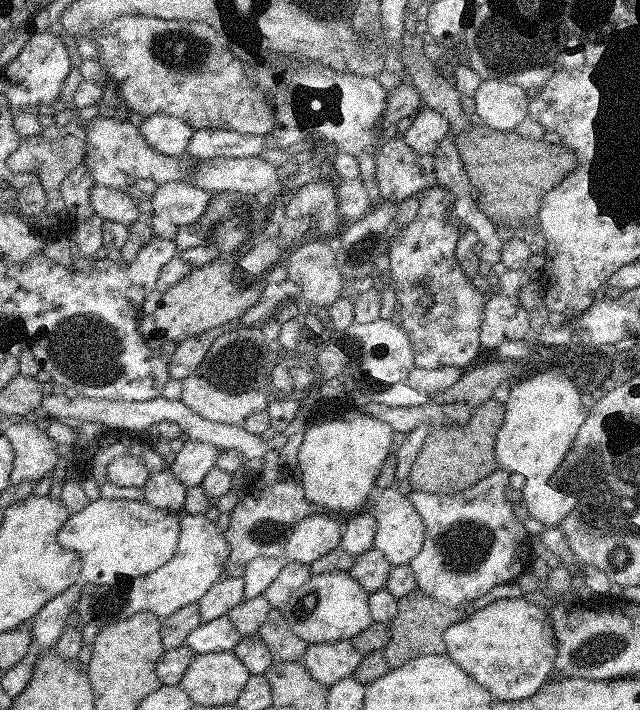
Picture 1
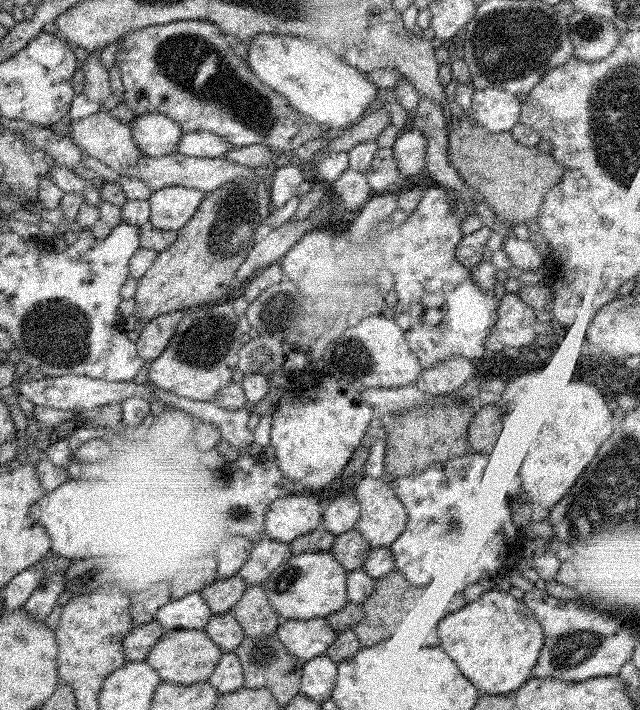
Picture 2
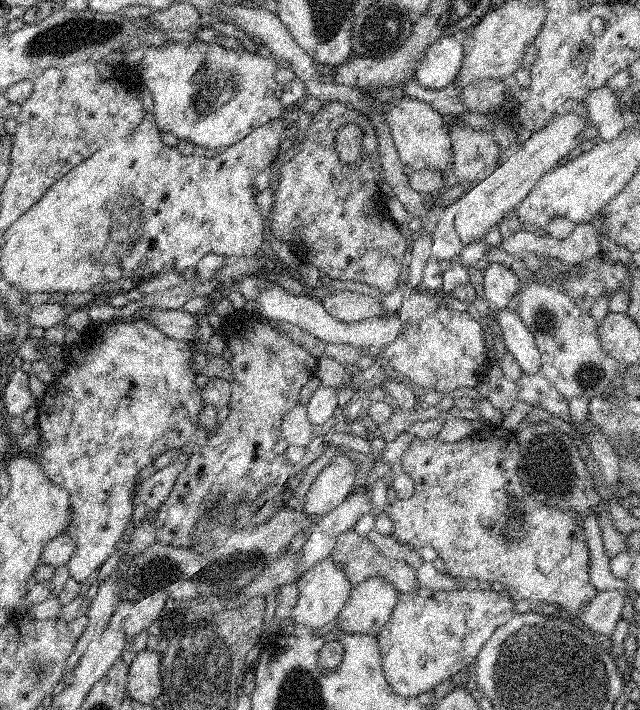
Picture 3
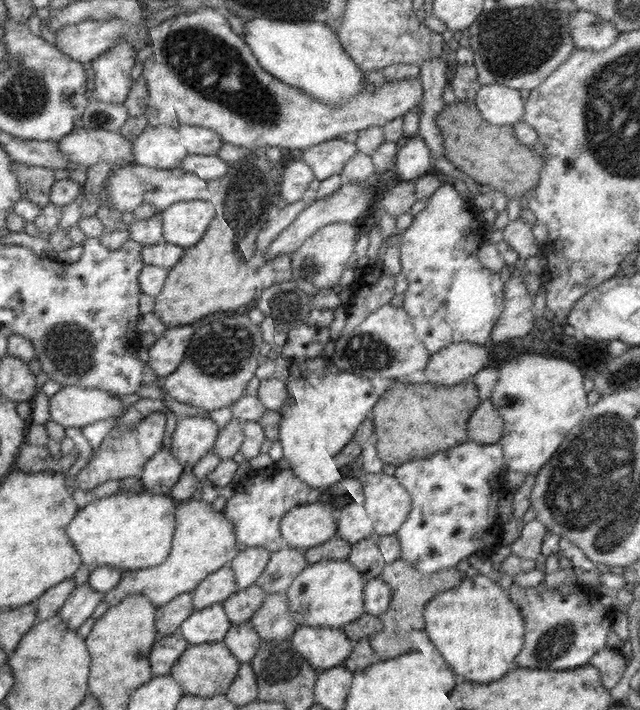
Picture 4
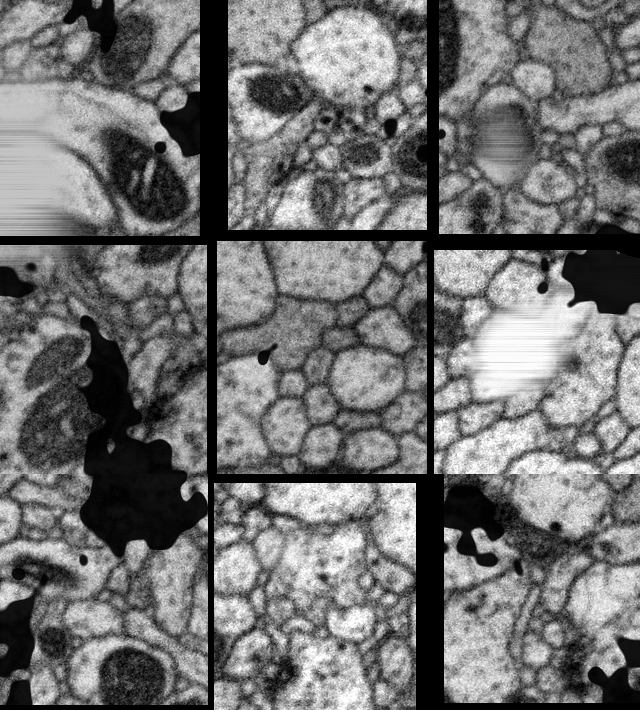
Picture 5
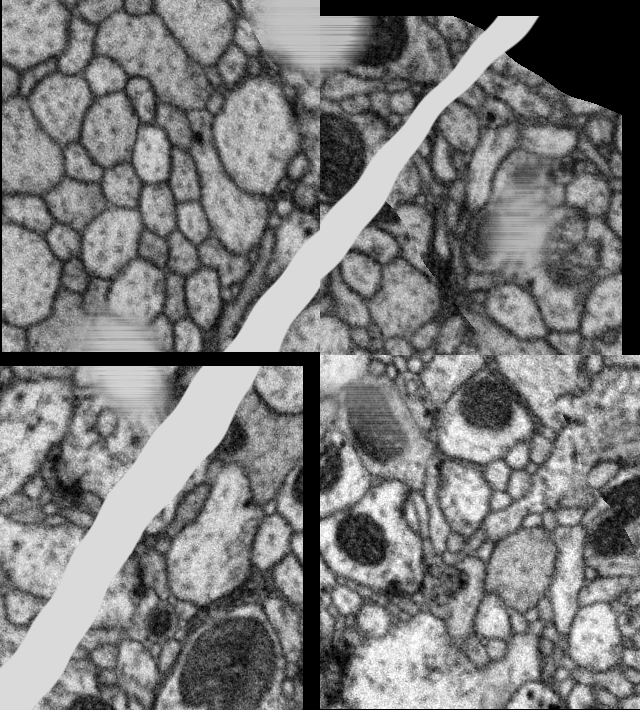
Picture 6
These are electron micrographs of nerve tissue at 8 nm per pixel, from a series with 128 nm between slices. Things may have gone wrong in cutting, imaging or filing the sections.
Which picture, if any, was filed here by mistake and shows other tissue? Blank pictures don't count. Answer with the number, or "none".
3

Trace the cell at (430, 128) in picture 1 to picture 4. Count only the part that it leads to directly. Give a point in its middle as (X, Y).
(413, 161)

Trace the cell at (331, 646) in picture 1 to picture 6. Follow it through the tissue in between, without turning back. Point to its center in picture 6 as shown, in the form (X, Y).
(111, 240)

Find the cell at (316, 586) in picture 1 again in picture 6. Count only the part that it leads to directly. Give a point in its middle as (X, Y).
(137, 295)

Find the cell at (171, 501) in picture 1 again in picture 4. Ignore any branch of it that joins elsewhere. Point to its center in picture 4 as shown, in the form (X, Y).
(161, 473)

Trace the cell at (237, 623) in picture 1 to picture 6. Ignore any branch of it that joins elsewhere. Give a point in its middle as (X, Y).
(157, 205)

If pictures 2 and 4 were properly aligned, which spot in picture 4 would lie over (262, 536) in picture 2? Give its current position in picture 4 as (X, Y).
(277, 552)

